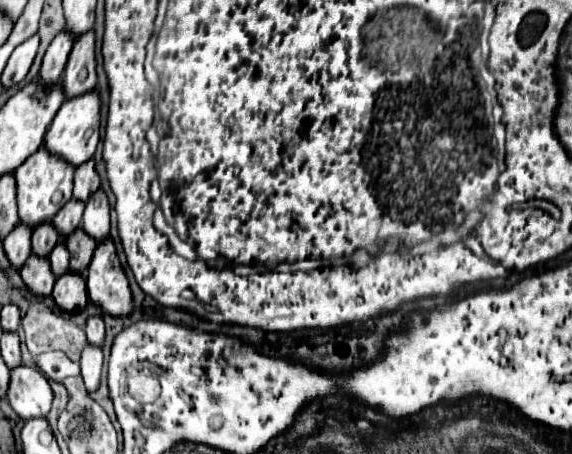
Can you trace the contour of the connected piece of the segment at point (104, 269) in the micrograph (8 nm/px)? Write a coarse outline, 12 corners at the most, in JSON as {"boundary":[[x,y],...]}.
{"boundary":[[113,238],[87,268],[89,298],[113,316],[131,312],[131,290]]}

